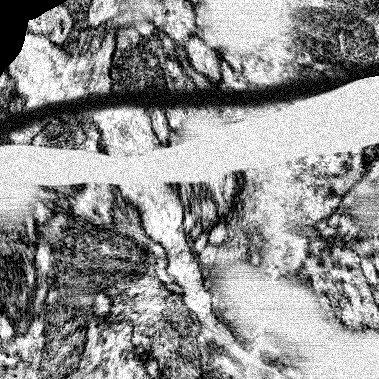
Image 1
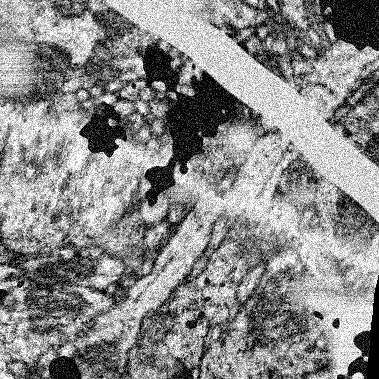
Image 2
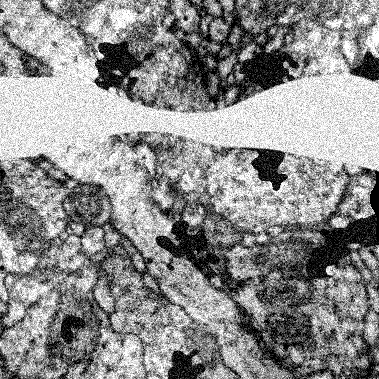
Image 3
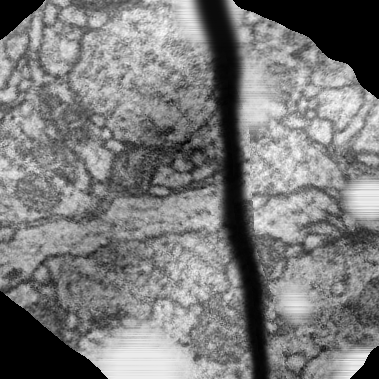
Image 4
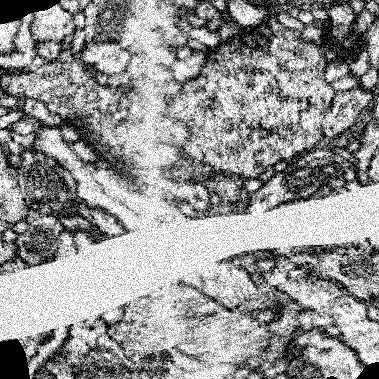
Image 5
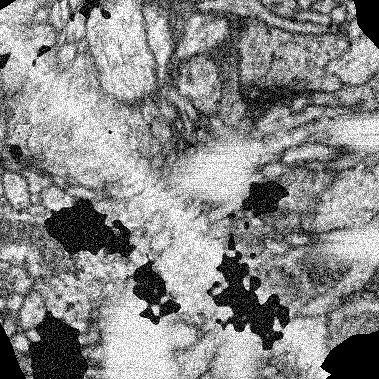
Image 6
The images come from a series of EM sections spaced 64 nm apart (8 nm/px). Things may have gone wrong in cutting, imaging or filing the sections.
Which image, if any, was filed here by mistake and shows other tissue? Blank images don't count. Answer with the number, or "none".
6

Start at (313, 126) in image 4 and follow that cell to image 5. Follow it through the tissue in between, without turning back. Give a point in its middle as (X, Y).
(50, 51)

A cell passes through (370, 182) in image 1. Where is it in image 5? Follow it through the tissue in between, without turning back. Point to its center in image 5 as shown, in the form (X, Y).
(347, 109)

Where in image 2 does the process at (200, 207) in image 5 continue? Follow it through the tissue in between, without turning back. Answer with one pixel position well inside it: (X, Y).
(154, 236)

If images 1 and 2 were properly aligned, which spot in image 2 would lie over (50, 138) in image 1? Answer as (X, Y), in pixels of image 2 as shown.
(308, 182)

